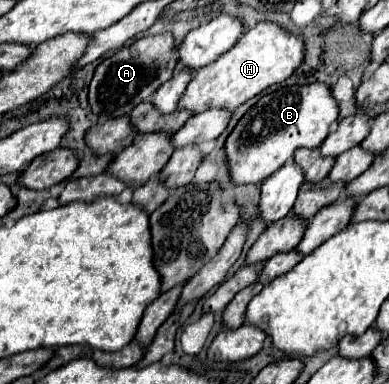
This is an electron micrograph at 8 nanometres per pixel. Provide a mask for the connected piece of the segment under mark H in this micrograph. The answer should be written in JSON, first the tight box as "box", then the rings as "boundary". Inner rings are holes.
{"box":[178,22,304,114],"boundary":[[[260,22],[244,32],[232,50],[228,50],[208,66],[202,66],[194,74],[194,80],[188,84],[178,108],[190,110],[194,114],[218,106],[236,110],[240,104],[254,98],[268,86],[280,84],[290,78],[304,62],[304,52],[304,40],[300,36],[290,34],[274,22]]]}

